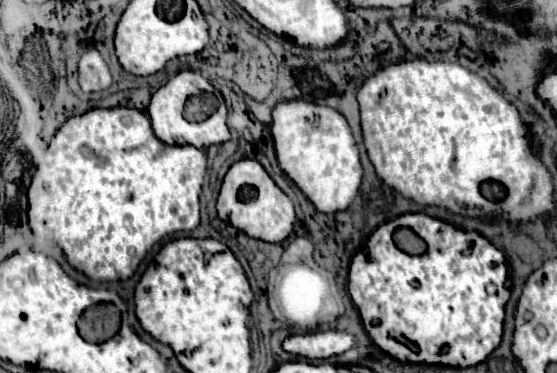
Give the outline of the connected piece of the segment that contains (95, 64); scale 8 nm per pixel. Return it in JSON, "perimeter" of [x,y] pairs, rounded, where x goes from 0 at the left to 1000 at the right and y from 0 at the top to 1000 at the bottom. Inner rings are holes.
{"perimeter":[[[160,131],[142,158],[142,228],[153,249],[189,244],[199,228],[199,196],[174,131]]]}

